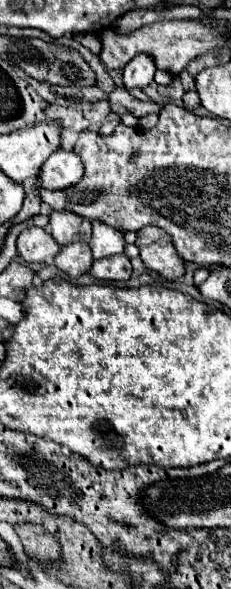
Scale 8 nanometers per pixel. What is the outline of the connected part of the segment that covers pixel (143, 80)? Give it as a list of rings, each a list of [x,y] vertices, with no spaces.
[[[134,57],[124,69],[122,69],[122,83],[126,89],[142,89],[148,87],[154,81],[156,65],[152,65],[150,57]]]

